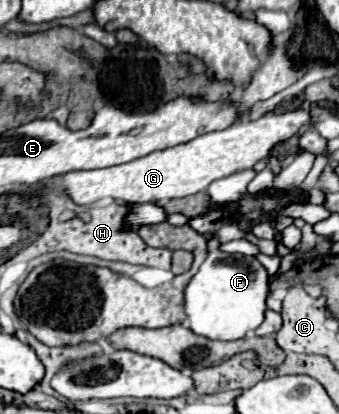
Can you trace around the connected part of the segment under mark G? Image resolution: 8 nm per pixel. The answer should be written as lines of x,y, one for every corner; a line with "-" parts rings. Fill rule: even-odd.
304,107
286,113
268,113
256,121
238,121
228,129
200,135
184,145
160,149
136,161
128,161
124,165
94,171
70,171
60,181
56,181
56,187
70,193
70,197
78,205
92,205
104,197
112,197
116,201
132,205
132,203
160,203
174,197
194,195
206,191
208,185
216,179
228,177
244,169
252,169
258,161
268,159
278,143
288,141
308,121
310,109

